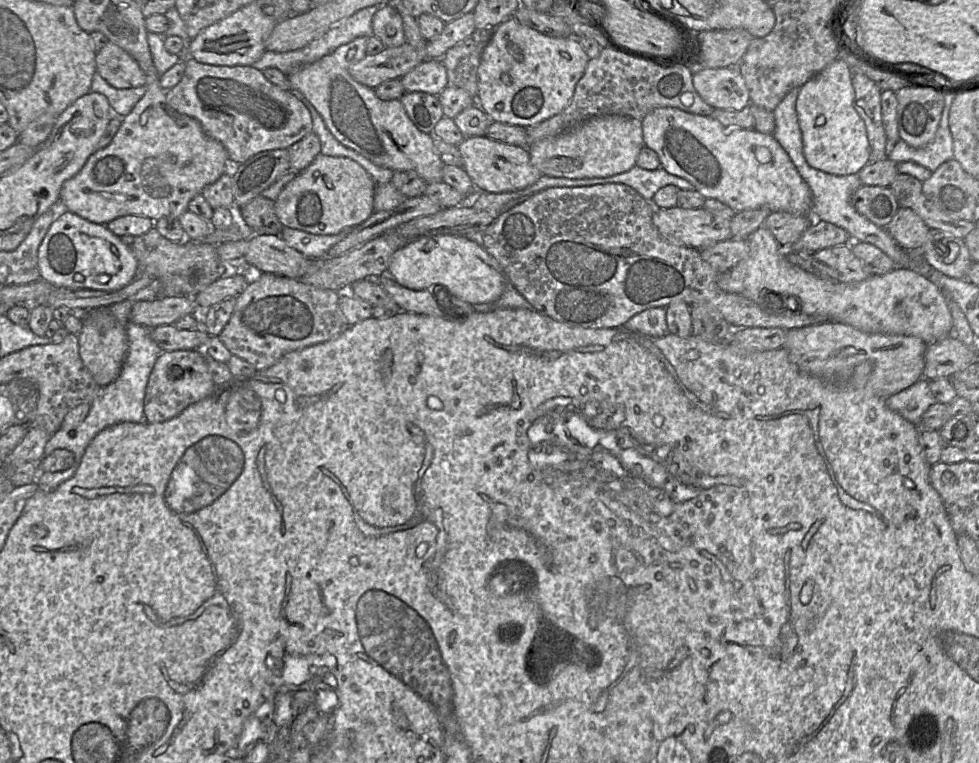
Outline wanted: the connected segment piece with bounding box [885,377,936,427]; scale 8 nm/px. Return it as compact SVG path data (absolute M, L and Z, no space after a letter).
M922 377L909 387L887 397L887 407L918 427L923 413L936 403L929 381Z

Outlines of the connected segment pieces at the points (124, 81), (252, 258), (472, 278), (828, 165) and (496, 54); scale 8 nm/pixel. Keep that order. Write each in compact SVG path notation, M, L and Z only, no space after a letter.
M111 41L97 52L96 65L96 71L114 88L129 89L146 84L146 76L138 62Z
M253 235L245 240L248 267L299 279L308 268L308 258L290 247L280 235Z
M443 232L409 240L392 255L387 274L401 286L413 290L443 286L471 305L496 301L507 285L507 279L498 262L480 245L464 235Z
M839 57L802 85L796 100L806 162L812 168L837 176L857 174L870 162L866 127L854 107L851 77L850 63Z
M509 17L494 29L481 54L477 106L492 121L525 128L536 125L569 105L589 60L577 38L548 36Z

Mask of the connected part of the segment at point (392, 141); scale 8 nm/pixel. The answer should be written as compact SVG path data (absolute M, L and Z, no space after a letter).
M358 37L321 59L295 69L287 76L290 90L310 102L341 144L374 164L394 172L414 171L428 184L443 181L444 163L434 147L433 134L424 133L415 126L399 99L381 100L374 89L351 77L350 66L367 55L368 38Z

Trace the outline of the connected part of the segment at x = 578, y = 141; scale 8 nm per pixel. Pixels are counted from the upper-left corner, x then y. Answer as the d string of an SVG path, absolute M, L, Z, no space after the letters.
M601 115L573 125L556 136L530 143L527 149L531 163L542 175L582 179L604 178L628 171L636 166L644 146L641 120L621 115Z

